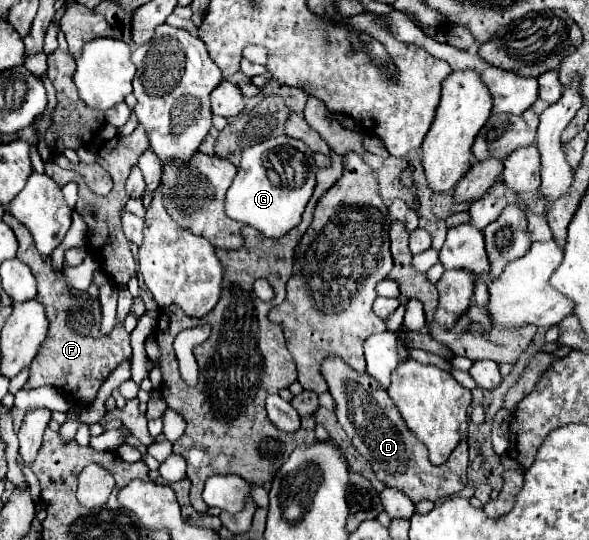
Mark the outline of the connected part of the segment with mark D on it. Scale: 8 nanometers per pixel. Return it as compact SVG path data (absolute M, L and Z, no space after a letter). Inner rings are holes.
M326 357L322 363L322 377L328 383L328 391L336 401L338 423L352 439L352 445L360 455L364 455L376 477L388 487L400 489L410 497L410 501L418 503L422 499L438 501L448 495L456 495L466 487L466 469L468 469L468 447L458 445L450 459L438 467L428 461L428 453L424 445L408 431L398 409L394 407L390 395L382 385L370 377L368 373L358 373L346 365L340 357Z

